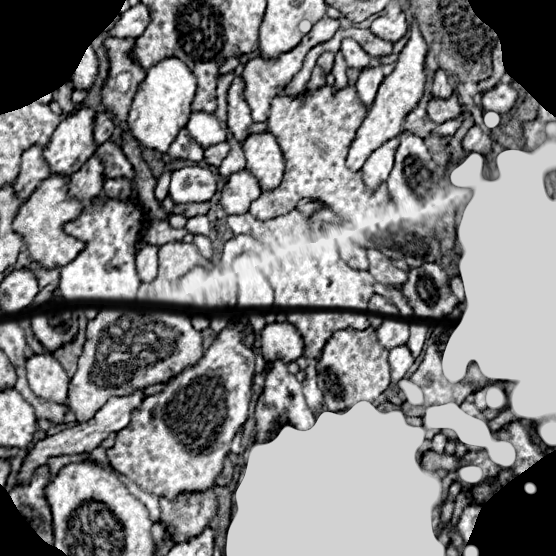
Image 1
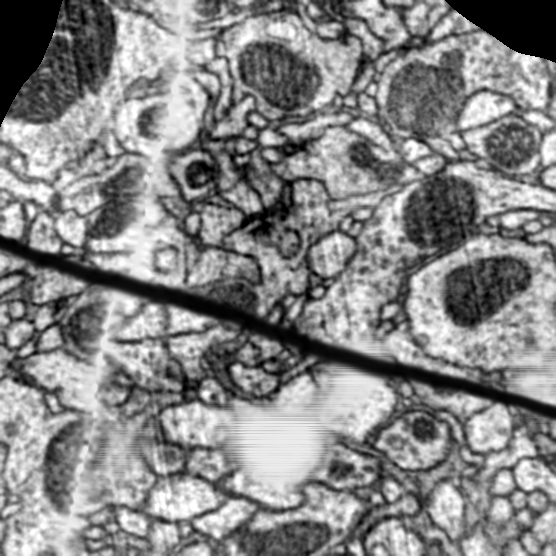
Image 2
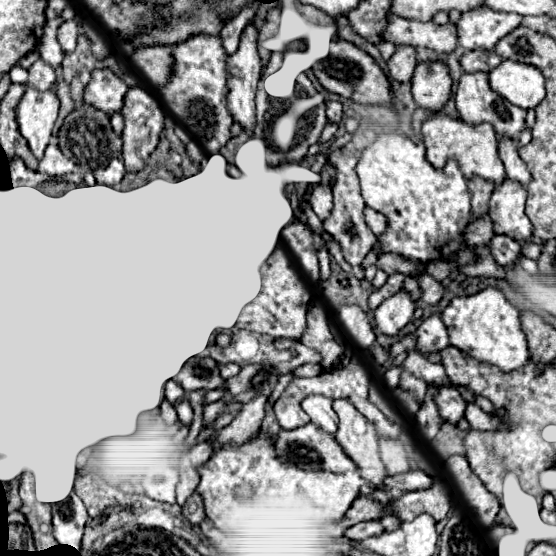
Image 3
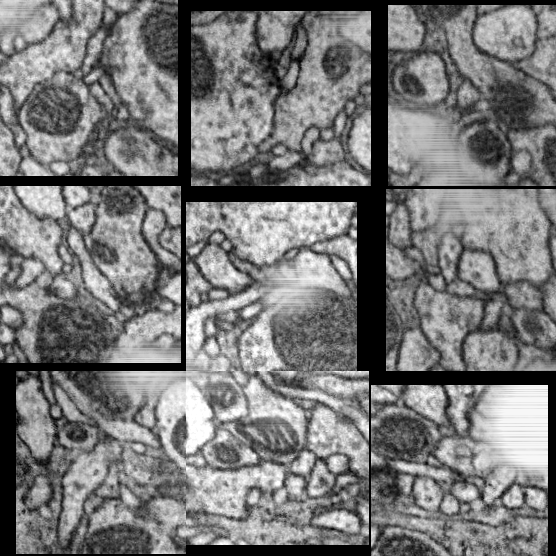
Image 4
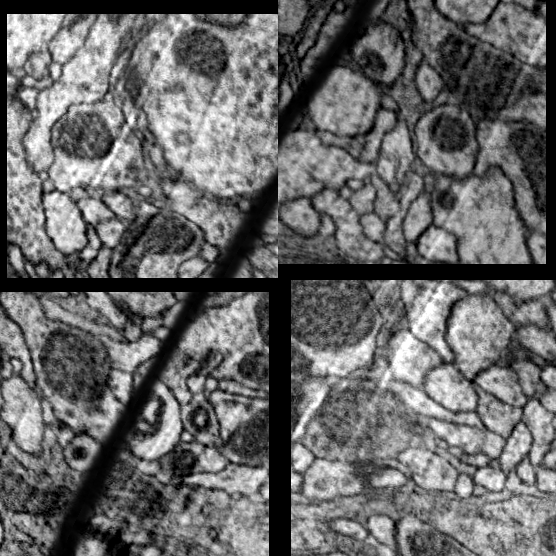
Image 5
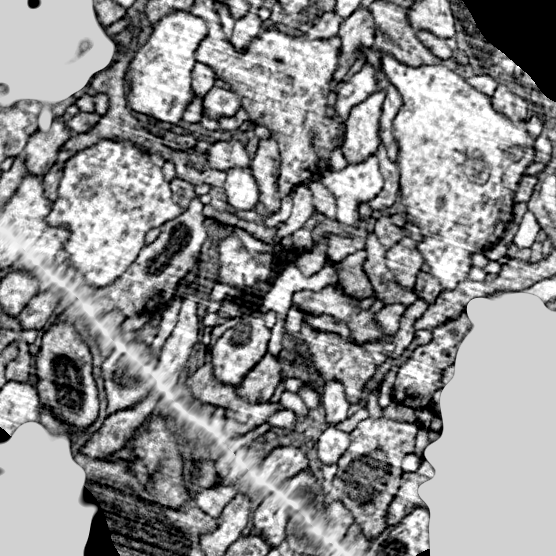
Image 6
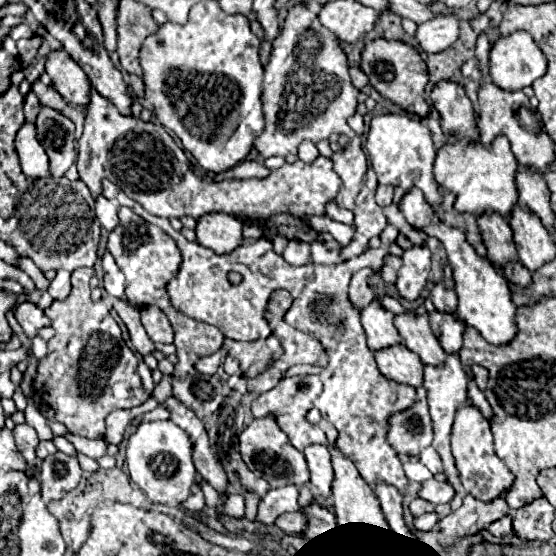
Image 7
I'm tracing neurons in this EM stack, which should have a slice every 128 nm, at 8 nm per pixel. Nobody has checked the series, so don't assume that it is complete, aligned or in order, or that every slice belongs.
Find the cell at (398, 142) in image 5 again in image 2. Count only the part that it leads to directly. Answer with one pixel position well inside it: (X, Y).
(254, 381)

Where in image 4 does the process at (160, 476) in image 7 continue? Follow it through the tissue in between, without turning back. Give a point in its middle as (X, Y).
(184, 402)

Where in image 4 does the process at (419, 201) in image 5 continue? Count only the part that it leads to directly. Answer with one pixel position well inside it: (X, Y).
(449, 251)

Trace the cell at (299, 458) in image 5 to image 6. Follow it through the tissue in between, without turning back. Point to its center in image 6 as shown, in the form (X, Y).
(510, 103)

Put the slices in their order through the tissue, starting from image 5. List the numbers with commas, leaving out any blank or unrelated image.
5, 4, 2, 7, 1, 3, 6

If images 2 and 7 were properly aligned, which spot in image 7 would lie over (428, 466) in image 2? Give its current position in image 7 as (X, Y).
(421, 55)

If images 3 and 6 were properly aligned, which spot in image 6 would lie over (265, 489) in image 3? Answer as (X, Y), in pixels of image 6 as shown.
(460, 152)

